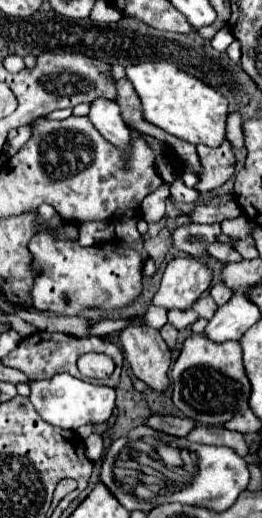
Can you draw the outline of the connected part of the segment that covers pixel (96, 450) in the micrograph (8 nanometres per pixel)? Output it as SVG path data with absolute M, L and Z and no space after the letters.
M92 433L92 435L86 439L86 457L88 457L90 461L98 461L100 455L102 455L102 449L104 449L102 435Z

